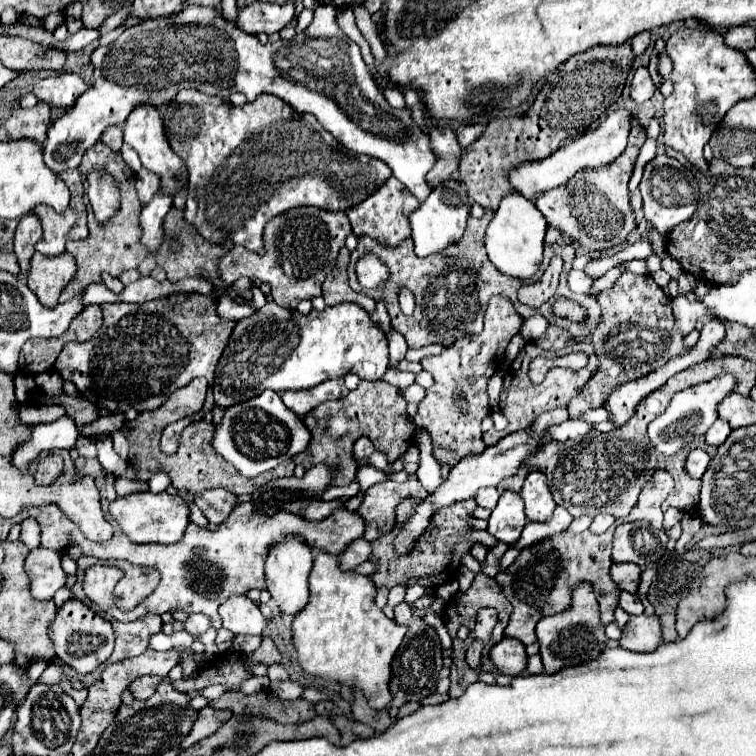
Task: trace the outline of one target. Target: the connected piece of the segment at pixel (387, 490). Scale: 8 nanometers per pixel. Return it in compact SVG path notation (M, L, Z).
M409 475L405 483L377 483L363 493L363 503L359 505L359 515L365 519L365 541L379 539L389 533L395 525L395 509L405 499L427 497L427 491L419 483L417 475Z

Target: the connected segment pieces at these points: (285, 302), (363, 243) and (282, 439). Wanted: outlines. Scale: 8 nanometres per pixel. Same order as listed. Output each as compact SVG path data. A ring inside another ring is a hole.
M297 207L289 209L289 213L281 213L279 217L273 217L263 231L263 255L257 255L253 251L241 249L235 245L227 257L219 259L219 279L229 289L239 277L249 277L251 281L269 281L271 283L271 297L277 305L297 309L297 305L303 299L313 299L321 295L321 283L325 281L327 273L335 267L335 259L339 255L339 249L345 245L345 237L351 233L351 223L343 211L325 211L317 207Z
M485 211L485 215L481 219L475 219L475 217L469 217L467 219L467 229L465 229L465 235L449 245L447 249L443 249L441 253L435 253L435 255L429 255L425 259L419 259L415 253L413 253L413 241L411 239L405 239L401 241L397 247L383 247L379 245L375 239L371 237L359 237L359 245L355 251L351 251L351 261L349 261L349 285L355 289L355 291L363 291L365 295L373 297L373 299L383 299L385 307L387 307L387 313L391 315L391 323L393 327L405 337L407 345L411 349L419 349L419 347L425 347L425 345L431 345L431 343L441 343L445 347L453 345L457 339L465 337L465 335L473 335L473 333L481 333L483 331L483 315L485 315L485 307L489 303L489 299L493 295L499 295L499 297L507 297L511 299L511 303L515 305L517 313L527 319L535 313L541 313L547 317L549 323L553 325L559 325L565 329L565 321L561 317L555 317L555 313L551 313L553 309L553 303L559 299L559 297L567 297L579 305L583 305L587 309L587 329L595 327L597 321L599 321L599 303L597 299L589 297L589 295L579 295L579 293L573 293L569 287L567 287L567 273L571 269L571 261L575 257L575 249L571 245L563 247L559 245L557 247L557 255L563 257L563 273L559 277L559 287L557 287L557 295L551 299L551 303L545 303L541 305L539 309L531 309L527 305L521 305L519 299L517 299L517 287L519 283L515 279L507 279L507 277L501 277L501 273L495 269L495 265L489 261L487 253L485 253L485 245L483 245L483 237L485 237L485 229L489 225L493 217L493 211ZM363 253L375 253L377 257L381 257L385 261L385 265L391 269L391 277L389 281L385 283L385 287L379 287L379 289L365 289L359 285L357 277L355 277L355 263L359 261L359 257ZM401 287L407 287L413 295L415 295L415 313L411 317L403 315L401 309L399 309L399 301L397 301L397 295L399 295L399 289Z
M263 391L249 401L227 407L223 421L215 427L213 449L233 463L243 477L257 477L301 453L309 445L309 439L309 429L283 405L281 395L275 391Z

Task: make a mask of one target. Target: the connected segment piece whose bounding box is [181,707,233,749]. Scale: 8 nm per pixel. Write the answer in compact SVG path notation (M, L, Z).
M205 707L199 711L199 719L195 721L191 733L183 739L181 749L187 749L195 743L199 743L201 739L213 735L225 721L231 719L231 709L213 709L213 707Z

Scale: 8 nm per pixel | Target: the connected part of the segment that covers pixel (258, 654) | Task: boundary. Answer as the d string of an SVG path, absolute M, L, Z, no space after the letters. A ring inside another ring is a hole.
M265 635L265 637L267 637L267 641L261 641L261 647L255 653L251 653L249 657L245 657L245 665L249 665L249 663L265 663L265 665L279 663L281 655L279 655L273 639L269 635Z

